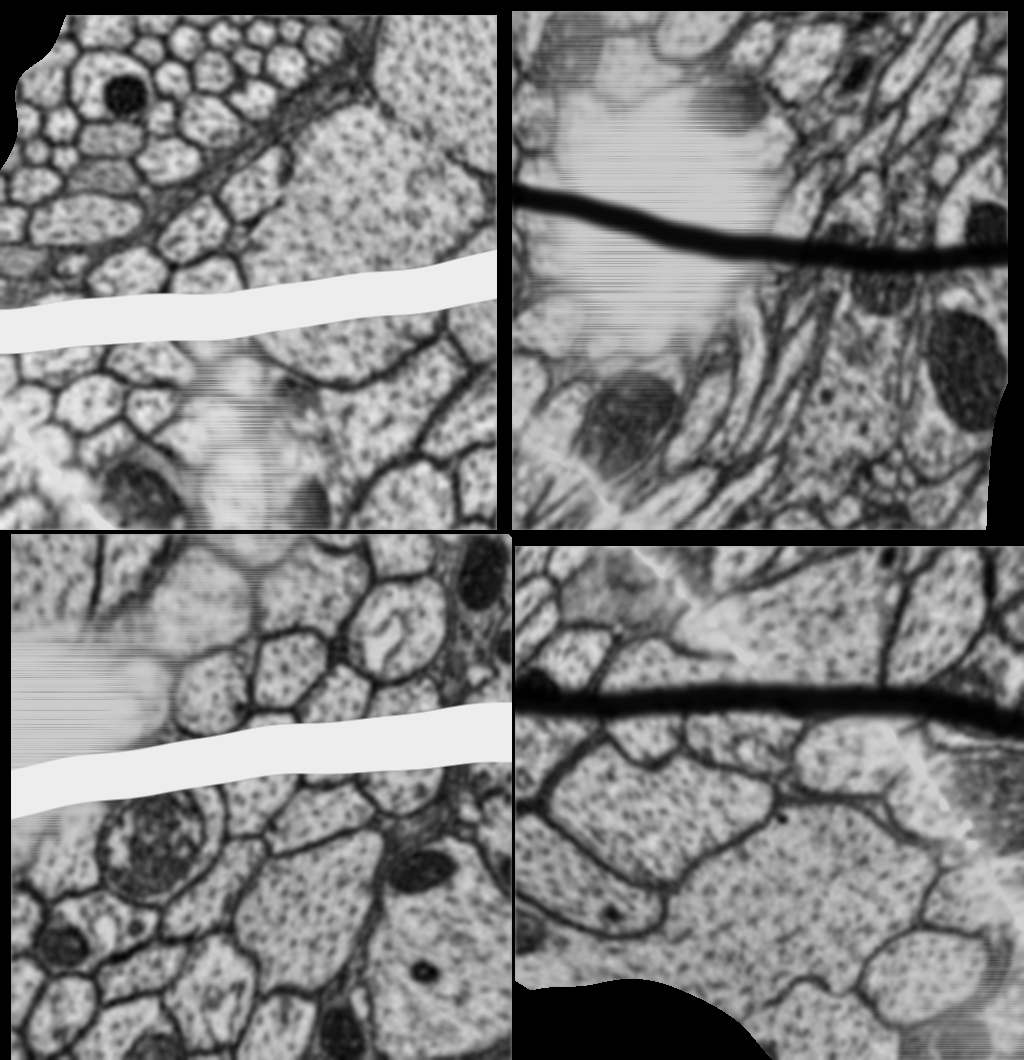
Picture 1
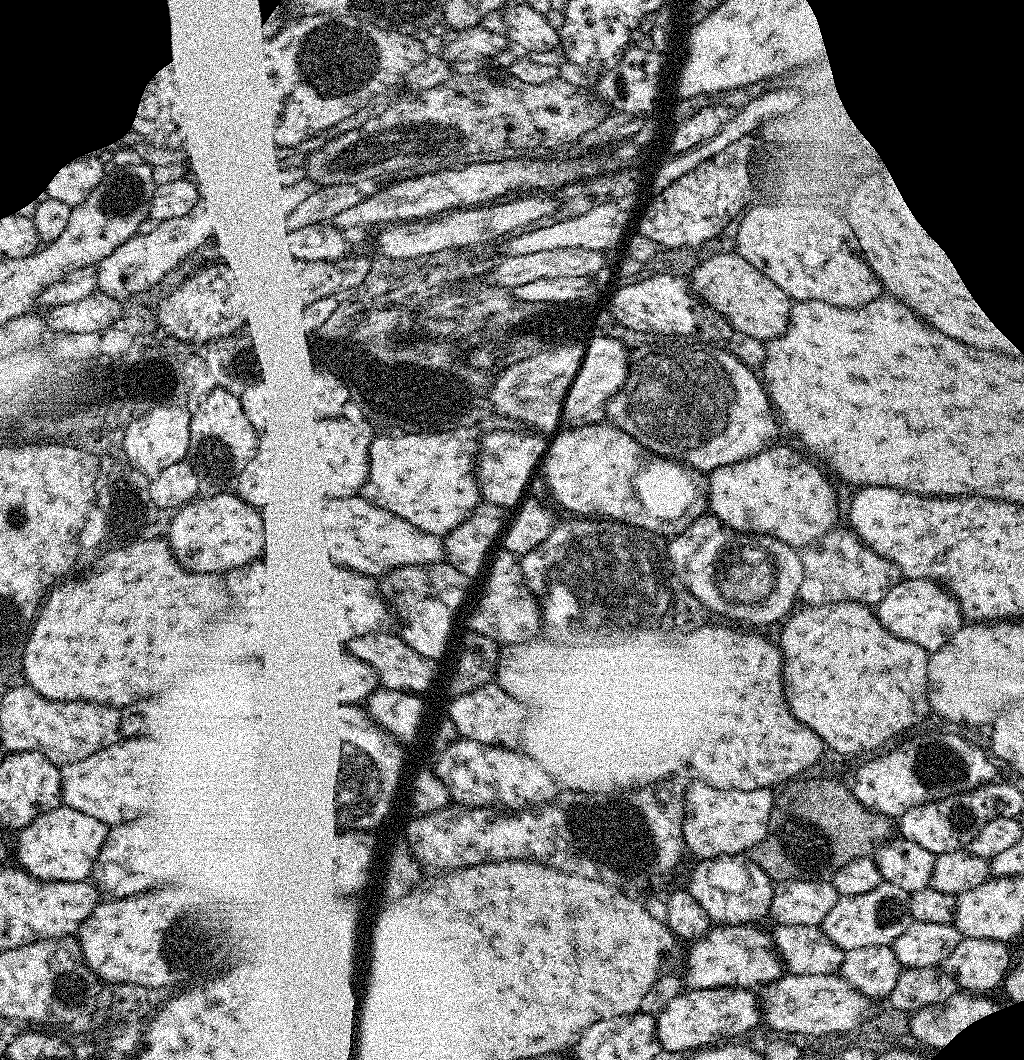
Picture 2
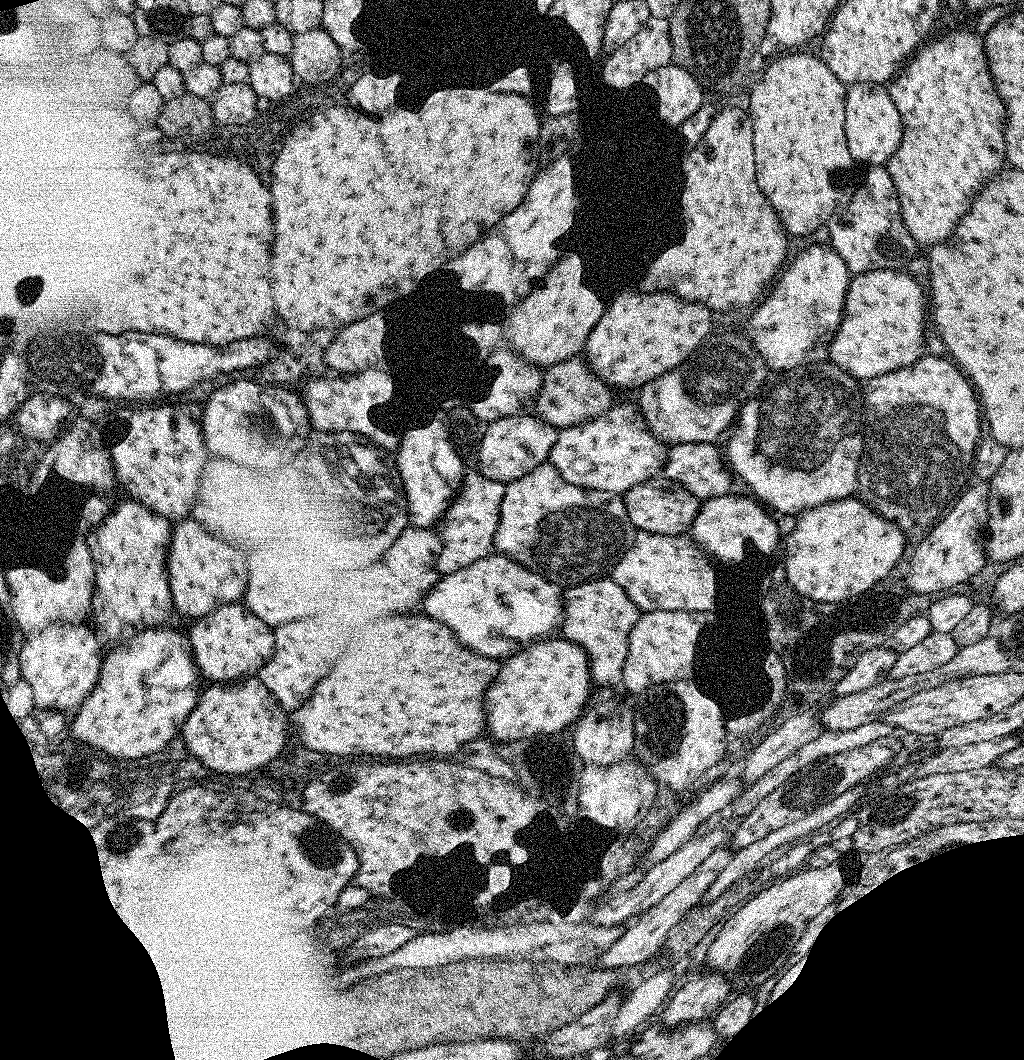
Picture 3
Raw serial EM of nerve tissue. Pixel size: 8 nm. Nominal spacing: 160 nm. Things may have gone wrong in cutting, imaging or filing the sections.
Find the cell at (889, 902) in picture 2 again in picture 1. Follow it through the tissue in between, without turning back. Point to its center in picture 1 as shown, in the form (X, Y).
(96, 397)

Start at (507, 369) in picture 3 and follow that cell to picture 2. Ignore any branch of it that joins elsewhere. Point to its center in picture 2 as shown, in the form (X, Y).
(492, 715)

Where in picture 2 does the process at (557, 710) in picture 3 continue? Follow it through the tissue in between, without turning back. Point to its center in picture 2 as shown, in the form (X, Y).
(219, 534)

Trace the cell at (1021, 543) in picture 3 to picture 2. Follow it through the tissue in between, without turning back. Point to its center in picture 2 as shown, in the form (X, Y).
(747, 299)

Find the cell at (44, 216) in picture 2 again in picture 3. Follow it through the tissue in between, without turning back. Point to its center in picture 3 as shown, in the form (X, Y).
(734, 1017)

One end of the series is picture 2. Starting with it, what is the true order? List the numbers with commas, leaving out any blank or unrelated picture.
2, 1, 3

